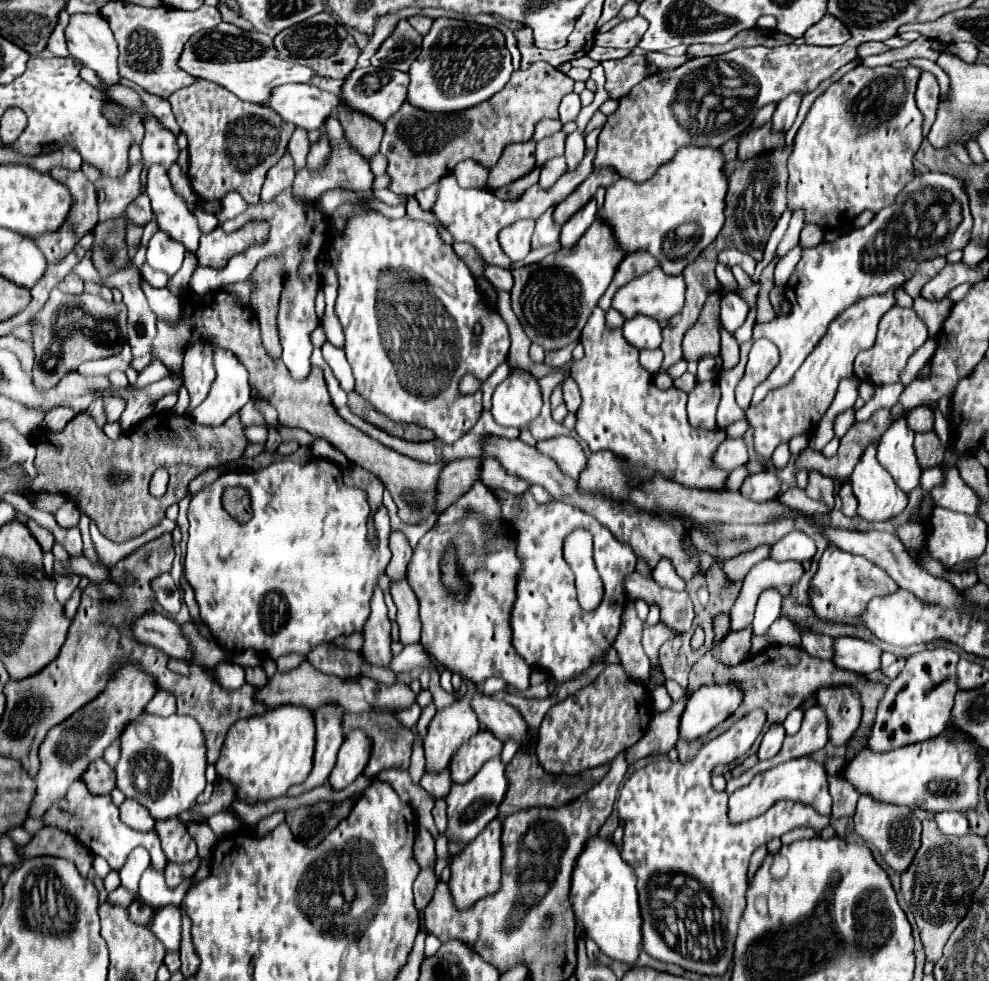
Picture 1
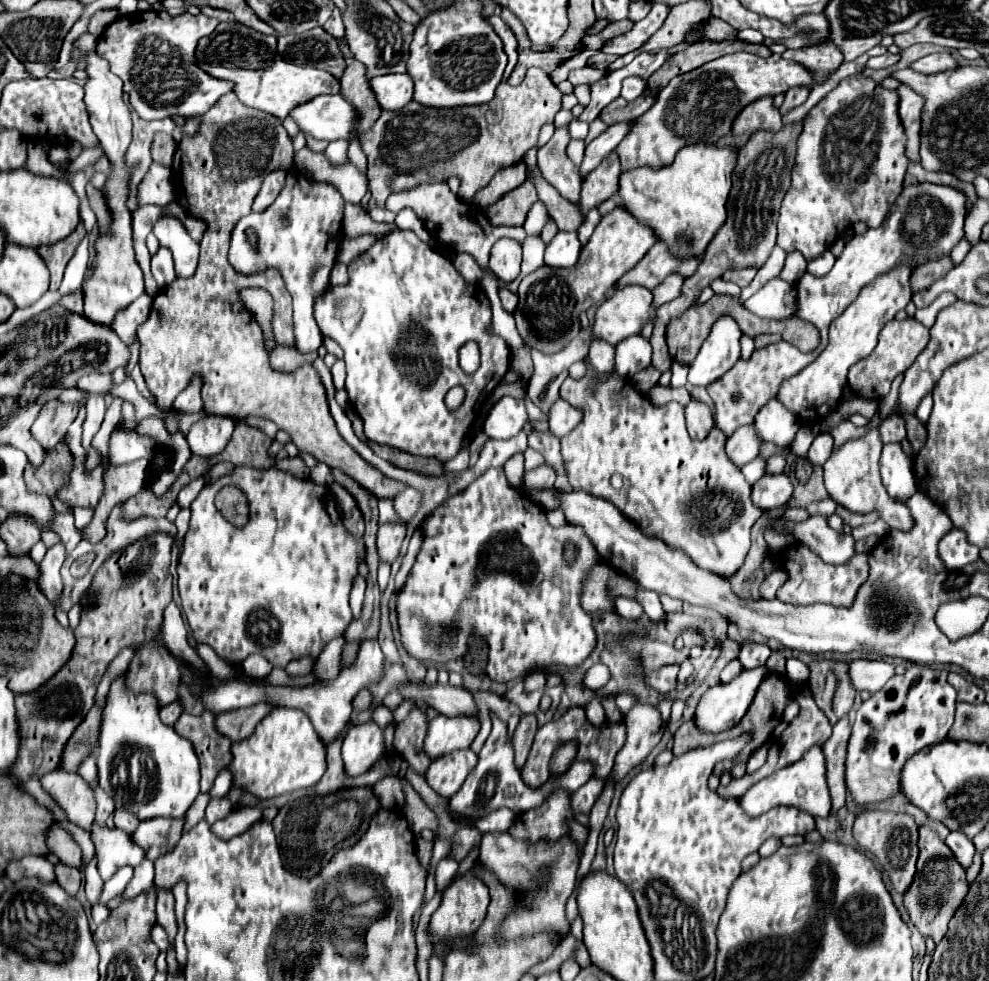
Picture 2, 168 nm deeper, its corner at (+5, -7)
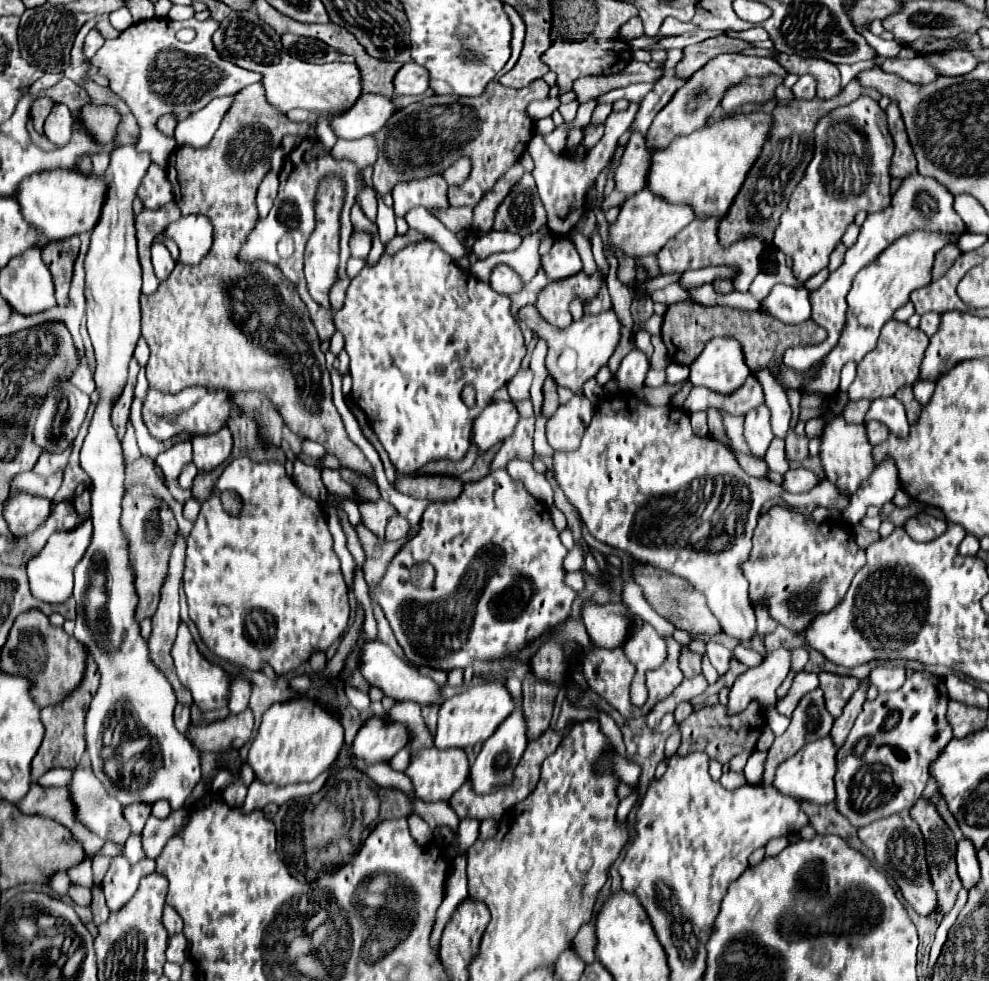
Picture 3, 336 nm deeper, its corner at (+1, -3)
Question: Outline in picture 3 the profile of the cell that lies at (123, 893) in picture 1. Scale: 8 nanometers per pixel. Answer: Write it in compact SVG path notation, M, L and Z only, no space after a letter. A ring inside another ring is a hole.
M96 888L96 890L92 892L92 916L94 916L94 922L96 922L96 924L106 922L108 914L110 914L110 910L108 910L108 906L106 906L106 902L104 902L102 890Z

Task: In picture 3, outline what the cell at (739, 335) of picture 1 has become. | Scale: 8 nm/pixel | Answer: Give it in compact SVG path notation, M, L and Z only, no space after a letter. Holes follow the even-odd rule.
M760 368L754 372L754 378L762 384L764 396L766 396L766 406L772 414L772 432L776 438L784 438L790 430L792 422L792 408L788 404L784 388L778 384L774 374L768 368Z

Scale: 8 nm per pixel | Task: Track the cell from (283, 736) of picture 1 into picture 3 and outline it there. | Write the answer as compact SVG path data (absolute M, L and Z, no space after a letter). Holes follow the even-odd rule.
M294 698L288 702L276 702L264 712L258 734L248 750L248 764L252 766L256 780L262 784L288 786L312 782L326 772L326 768L330 768L342 744L342 724L338 724L318 700Z

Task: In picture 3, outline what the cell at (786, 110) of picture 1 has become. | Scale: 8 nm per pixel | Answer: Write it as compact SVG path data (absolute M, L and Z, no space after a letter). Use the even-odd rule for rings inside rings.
M804 74L798 78L798 82L794 84L792 92L796 94L796 98L802 100L812 100L816 96L816 80L810 74Z

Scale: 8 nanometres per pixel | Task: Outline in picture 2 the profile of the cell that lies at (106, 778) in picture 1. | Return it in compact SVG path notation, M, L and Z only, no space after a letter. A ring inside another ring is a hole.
M58 768L42 776L40 784L46 790L46 794L62 808L68 822L90 832L96 812L96 802L88 782L84 782L78 774Z

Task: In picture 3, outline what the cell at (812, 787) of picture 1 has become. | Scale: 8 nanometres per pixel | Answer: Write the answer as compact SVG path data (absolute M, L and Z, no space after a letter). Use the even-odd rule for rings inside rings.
M826 736L822 740L814 740L806 744L802 750L794 754L794 758L782 762L776 770L774 788L780 794L792 796L798 802L812 802L812 804L830 804L836 800L836 788L834 788L834 774L836 774L836 748L832 744L832 738Z

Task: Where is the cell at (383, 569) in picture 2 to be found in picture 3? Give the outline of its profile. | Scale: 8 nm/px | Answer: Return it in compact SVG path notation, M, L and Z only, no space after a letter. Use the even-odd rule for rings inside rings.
M384 500L372 502L372 504L362 504L360 506L360 514L362 514L362 522L366 528L370 528L382 542L385 539L384 528L386 522L398 514L398 510L392 504L386 504Z

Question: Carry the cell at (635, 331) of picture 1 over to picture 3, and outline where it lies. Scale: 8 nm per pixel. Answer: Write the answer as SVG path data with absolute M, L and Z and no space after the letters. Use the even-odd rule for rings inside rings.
M634 348L634 350L630 350L628 356L624 356L618 372L614 374L614 380L616 380L618 388L638 392L644 386L644 378L646 378L648 370L650 370L648 356L640 348Z

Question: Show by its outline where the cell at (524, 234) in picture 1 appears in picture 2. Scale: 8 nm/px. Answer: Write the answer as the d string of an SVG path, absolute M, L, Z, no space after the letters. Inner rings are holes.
M498 240L492 246L488 266L502 284L508 284L518 278L520 260L522 260L522 248L516 240Z

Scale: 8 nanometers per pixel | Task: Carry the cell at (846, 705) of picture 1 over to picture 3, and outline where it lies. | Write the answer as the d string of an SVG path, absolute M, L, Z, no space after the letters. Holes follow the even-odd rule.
M820 672L820 688L824 690L826 710L838 718L842 714L842 708L850 700L850 696L858 690L860 680L854 676L840 676L830 672Z

